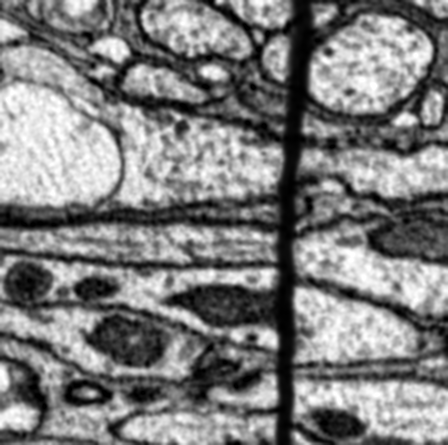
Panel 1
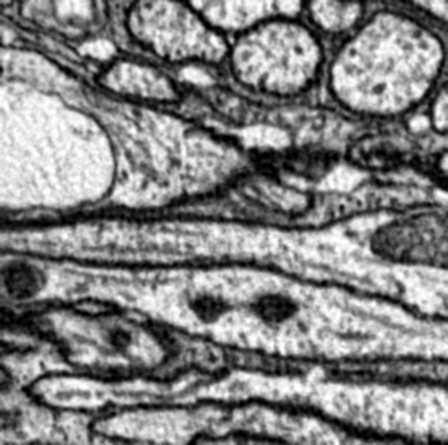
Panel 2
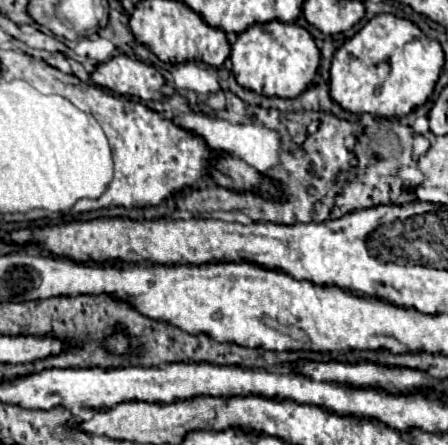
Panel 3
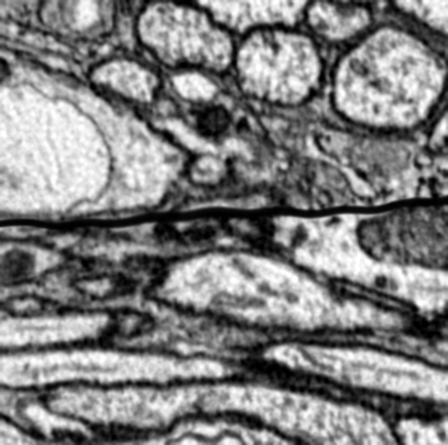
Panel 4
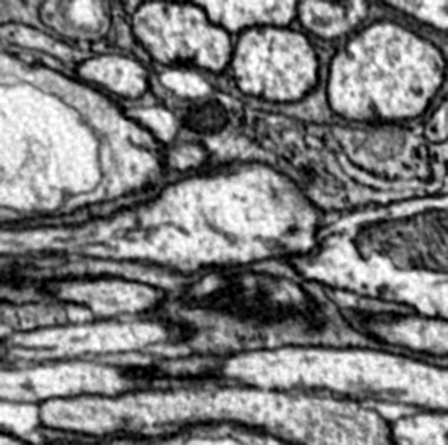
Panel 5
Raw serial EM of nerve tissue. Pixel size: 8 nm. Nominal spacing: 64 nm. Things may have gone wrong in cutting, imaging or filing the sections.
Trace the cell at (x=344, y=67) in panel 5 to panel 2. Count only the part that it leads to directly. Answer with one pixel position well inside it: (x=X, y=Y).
(x=385, y=71)

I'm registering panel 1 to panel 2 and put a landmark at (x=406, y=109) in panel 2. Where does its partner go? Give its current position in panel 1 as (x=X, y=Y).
(x=391, y=109)

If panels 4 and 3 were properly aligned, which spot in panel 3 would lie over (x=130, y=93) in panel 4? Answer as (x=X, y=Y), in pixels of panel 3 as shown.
(x=126, y=89)

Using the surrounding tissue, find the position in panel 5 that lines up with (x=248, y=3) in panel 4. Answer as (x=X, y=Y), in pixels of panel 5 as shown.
(x=243, y=0)

